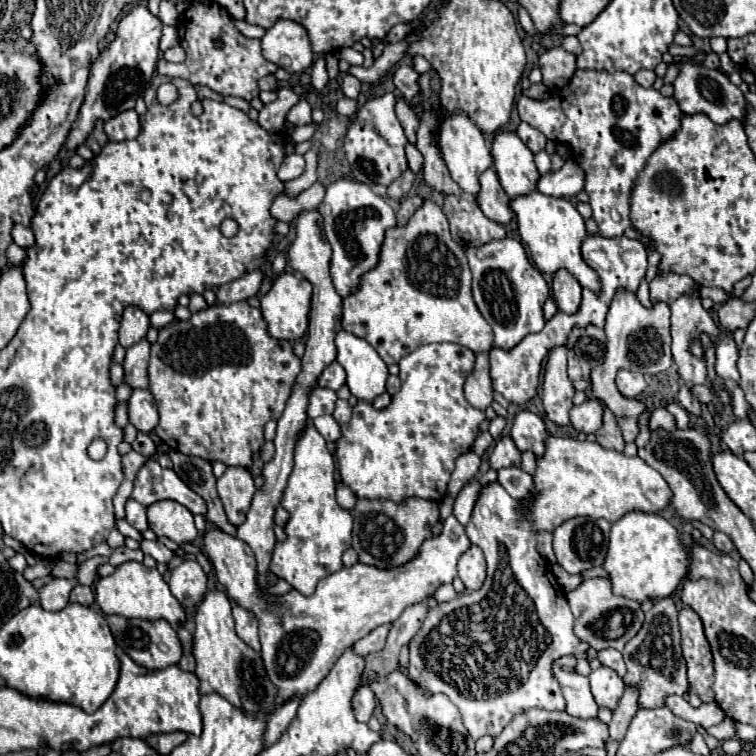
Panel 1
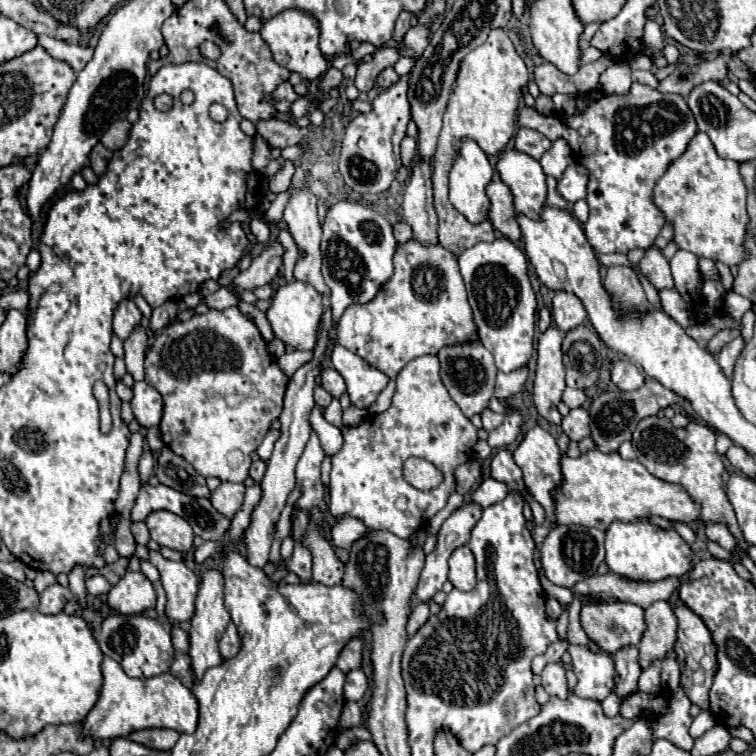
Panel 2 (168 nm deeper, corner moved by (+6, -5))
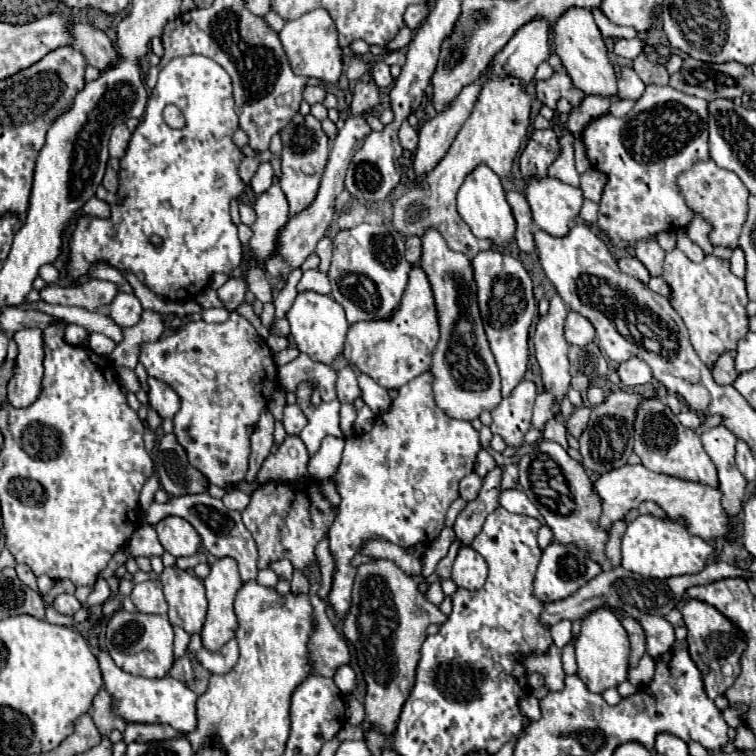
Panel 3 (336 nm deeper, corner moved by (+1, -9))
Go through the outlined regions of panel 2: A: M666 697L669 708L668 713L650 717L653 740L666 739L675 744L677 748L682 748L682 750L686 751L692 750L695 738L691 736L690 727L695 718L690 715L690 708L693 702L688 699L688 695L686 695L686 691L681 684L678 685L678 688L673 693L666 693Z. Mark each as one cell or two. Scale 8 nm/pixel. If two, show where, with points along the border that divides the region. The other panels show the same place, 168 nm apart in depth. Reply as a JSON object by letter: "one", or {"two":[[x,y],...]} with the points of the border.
{"A":"one"}

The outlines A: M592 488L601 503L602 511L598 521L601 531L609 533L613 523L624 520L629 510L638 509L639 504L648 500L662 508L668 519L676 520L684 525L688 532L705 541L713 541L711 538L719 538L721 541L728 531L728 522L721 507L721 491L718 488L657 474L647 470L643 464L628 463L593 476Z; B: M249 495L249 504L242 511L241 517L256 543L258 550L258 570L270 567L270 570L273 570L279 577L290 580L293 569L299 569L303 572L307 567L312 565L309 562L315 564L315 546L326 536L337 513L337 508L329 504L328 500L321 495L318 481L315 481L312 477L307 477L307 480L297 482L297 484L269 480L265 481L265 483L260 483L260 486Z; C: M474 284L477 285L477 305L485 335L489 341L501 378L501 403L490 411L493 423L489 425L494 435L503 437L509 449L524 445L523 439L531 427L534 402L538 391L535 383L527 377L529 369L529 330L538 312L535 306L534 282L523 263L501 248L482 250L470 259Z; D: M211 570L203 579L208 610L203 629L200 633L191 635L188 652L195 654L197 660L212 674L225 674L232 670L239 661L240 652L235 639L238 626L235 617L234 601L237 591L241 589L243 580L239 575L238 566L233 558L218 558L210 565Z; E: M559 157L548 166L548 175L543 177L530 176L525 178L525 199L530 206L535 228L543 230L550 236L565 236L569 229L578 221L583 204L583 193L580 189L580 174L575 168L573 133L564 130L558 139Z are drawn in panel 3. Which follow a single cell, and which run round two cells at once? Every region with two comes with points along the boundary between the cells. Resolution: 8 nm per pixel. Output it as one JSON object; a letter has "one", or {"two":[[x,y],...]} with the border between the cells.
{"A":"one","B":{"two":[[270,566],[269,564],[273,560],[285,557],[294,568]]},"C":{"two":[[527,377],[508,395],[502,398]]},"D":{"two":[[200,633],[202,645],[210,652],[218,651],[231,638],[234,639]]},"E":{"two":[[548,175],[553,175],[570,185],[579,187]]}}

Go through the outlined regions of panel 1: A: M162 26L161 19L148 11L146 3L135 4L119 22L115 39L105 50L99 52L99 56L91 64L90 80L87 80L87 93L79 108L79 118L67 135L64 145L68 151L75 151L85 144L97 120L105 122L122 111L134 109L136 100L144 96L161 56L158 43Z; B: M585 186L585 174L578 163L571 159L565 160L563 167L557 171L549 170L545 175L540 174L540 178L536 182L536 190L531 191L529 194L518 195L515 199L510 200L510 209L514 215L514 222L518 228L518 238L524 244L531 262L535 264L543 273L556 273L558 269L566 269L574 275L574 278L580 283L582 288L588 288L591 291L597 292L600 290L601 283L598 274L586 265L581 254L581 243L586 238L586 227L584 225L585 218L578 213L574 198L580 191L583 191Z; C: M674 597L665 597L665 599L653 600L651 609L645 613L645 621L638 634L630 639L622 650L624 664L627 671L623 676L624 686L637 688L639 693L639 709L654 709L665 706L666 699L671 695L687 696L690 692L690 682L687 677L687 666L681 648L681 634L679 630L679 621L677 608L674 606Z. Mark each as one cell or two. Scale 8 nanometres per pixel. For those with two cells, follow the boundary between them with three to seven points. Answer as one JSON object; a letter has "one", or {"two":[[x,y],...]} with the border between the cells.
{"A":"one","B":{"two":[[536,190],[548,195],[572,199]]},"C":"one"}

